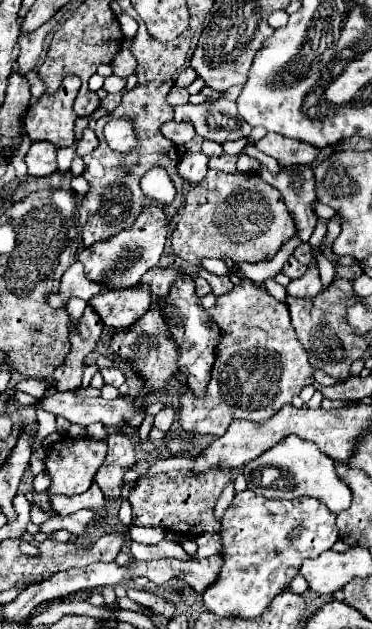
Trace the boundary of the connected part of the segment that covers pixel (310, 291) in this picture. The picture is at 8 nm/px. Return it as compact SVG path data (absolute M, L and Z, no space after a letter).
M309 268L301 278L291 280L287 286L287 294L293 298L315 298L321 292L321 282L319 282L319 270Z

